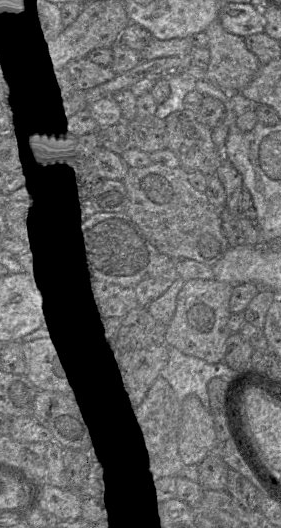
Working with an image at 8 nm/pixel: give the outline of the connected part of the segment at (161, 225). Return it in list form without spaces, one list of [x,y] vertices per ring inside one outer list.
[[[152,162],[148,166],[130,167],[123,182],[127,189],[126,214],[161,253],[213,266],[228,250],[220,212],[209,202],[205,192],[191,185],[188,171],[181,166],[170,168]]]

